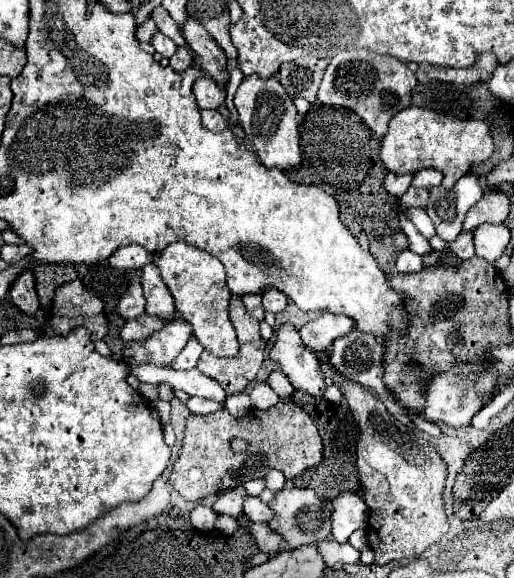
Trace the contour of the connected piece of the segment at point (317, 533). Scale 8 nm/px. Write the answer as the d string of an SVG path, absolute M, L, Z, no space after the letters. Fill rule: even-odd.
M283 488L275 494L275 498L269 502L269 508L275 512L275 516L269 520L269 528L283 536L283 540L289 544L289 548L299 548L305 544L317 544L325 540L331 534L331 526L327 520L327 512L319 496L309 488Z

